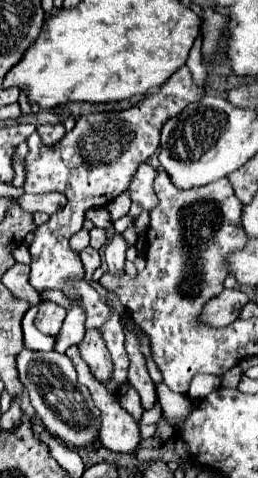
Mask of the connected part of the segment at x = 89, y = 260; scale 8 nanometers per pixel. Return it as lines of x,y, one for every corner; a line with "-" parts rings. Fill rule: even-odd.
87,247
81,251
81,261
85,265
85,273
91,277
93,271
101,265
101,257
99,257
99,251
93,249
93,247

